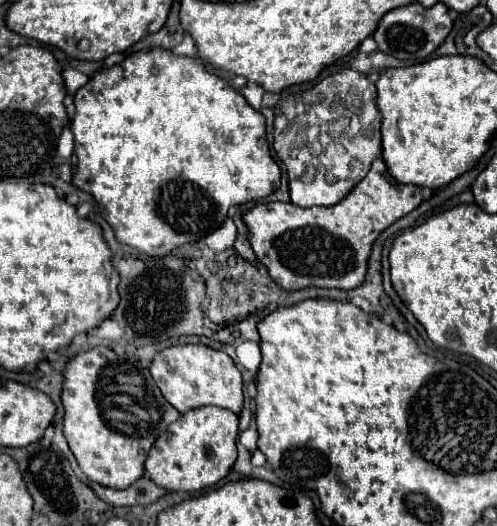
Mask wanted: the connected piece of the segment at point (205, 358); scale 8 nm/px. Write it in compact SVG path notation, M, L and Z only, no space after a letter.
M173 345L159 351L151 365L149 373L155 379L157 387L161 389L163 397L179 411L185 413L195 407L203 405L217 405L239 413L243 409L243 379L239 369L235 367L233 359L223 353L215 351L207 345Z

